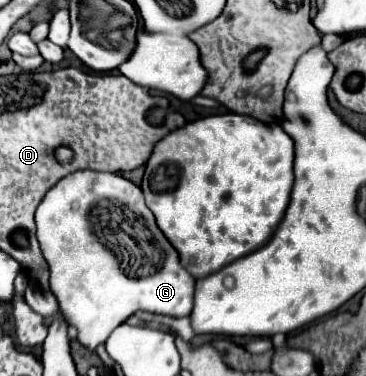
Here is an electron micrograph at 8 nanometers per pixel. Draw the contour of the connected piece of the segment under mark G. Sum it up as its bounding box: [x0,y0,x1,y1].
[35,170,195,350]

